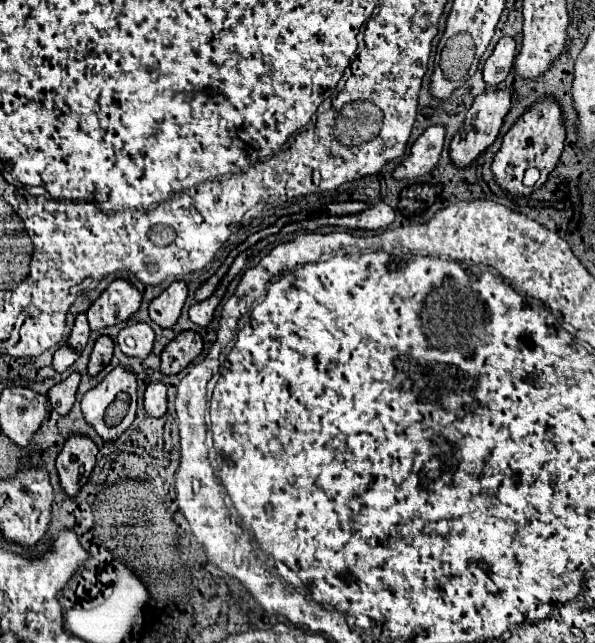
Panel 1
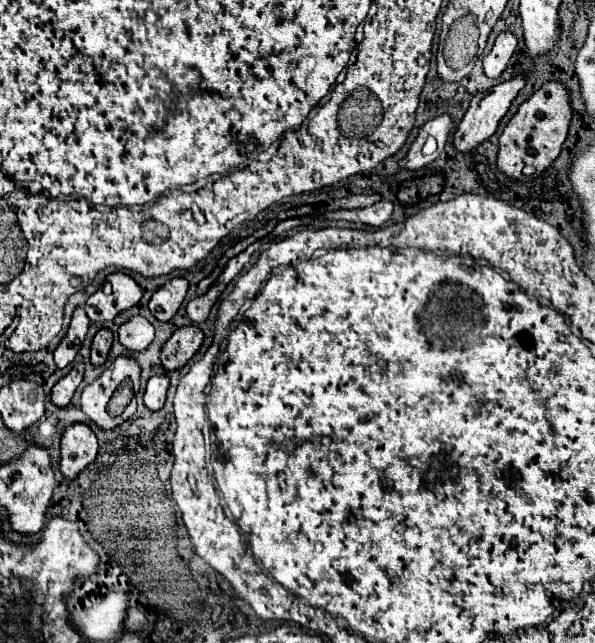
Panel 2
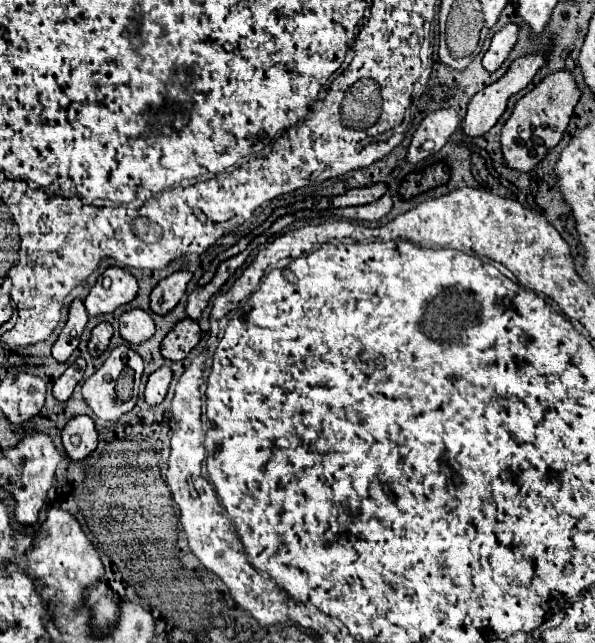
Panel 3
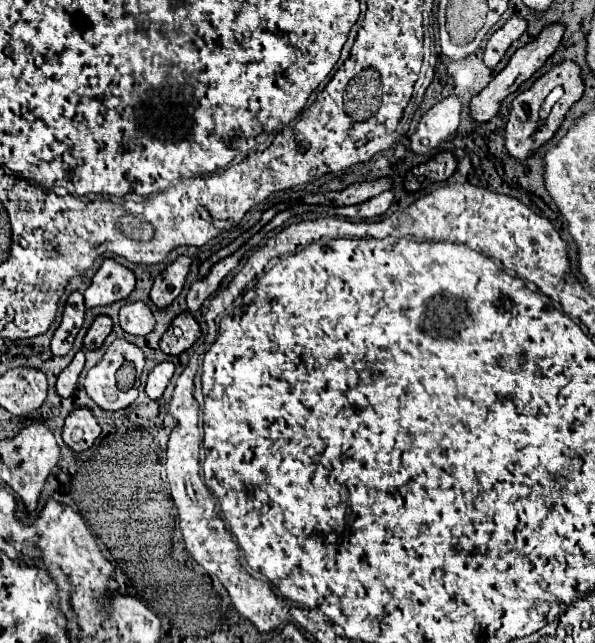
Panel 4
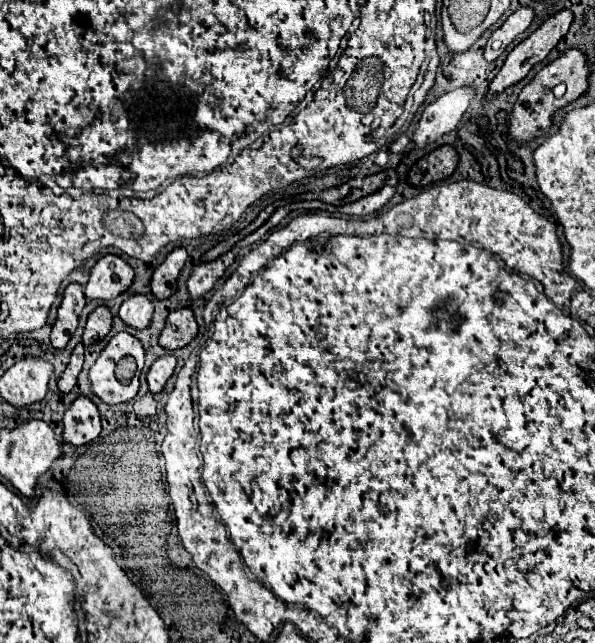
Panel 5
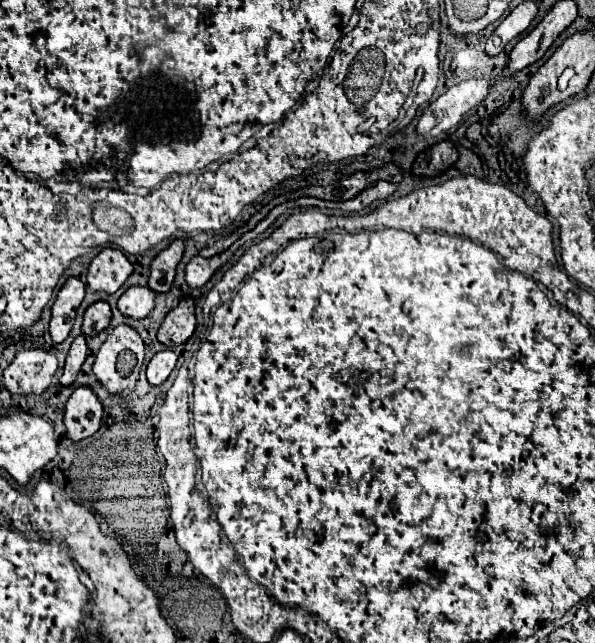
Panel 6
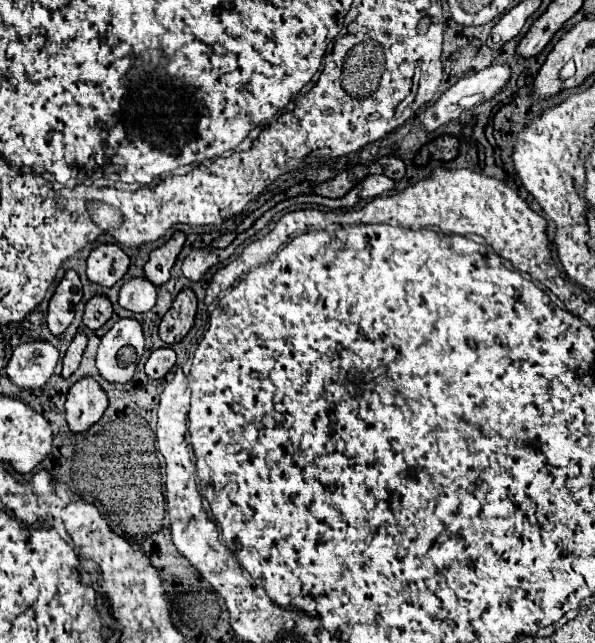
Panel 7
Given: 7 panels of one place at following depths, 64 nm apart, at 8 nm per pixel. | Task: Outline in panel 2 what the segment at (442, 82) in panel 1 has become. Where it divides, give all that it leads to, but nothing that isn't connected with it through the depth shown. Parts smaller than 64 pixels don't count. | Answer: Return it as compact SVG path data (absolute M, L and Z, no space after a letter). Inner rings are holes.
M438 56L438 78L440 78L440 82L460 82L464 76L468 76L468 74L472 72L472 68L474 68L474 62L470 62L462 72L452 72L452 70L446 66L444 58Z

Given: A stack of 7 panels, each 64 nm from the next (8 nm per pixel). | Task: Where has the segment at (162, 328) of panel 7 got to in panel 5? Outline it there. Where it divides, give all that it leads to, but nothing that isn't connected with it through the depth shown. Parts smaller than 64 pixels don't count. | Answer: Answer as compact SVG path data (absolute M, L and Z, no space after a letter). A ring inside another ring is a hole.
M190 308L176 310L168 316L168 322L160 334L160 346L166 350L178 350L190 344L198 334L198 324Z

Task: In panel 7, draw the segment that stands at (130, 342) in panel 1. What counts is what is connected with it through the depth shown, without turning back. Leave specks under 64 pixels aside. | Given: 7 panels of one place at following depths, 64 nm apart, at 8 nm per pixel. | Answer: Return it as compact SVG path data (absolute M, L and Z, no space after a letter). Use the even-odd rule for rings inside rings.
M134 278L128 280L122 288L120 288L120 300L118 304L130 312L142 314L154 308L156 304L156 286L150 284L146 278Z

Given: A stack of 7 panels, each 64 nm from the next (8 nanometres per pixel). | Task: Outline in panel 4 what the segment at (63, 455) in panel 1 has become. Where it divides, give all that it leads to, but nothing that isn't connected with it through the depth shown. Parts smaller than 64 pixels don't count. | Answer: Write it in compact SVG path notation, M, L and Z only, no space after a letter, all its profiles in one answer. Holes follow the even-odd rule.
M76 408L64 422L62 438L64 444L74 454L80 454L90 446L94 446L98 436L100 436L100 426L88 408Z

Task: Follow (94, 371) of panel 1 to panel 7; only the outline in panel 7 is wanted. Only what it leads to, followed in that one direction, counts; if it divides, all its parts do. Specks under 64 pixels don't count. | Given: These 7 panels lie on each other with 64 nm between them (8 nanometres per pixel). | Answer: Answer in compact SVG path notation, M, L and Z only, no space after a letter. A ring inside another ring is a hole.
M92 296L86 302L86 310L84 310L84 326L90 330L98 330L100 326L104 326L112 316L112 304L106 296Z

